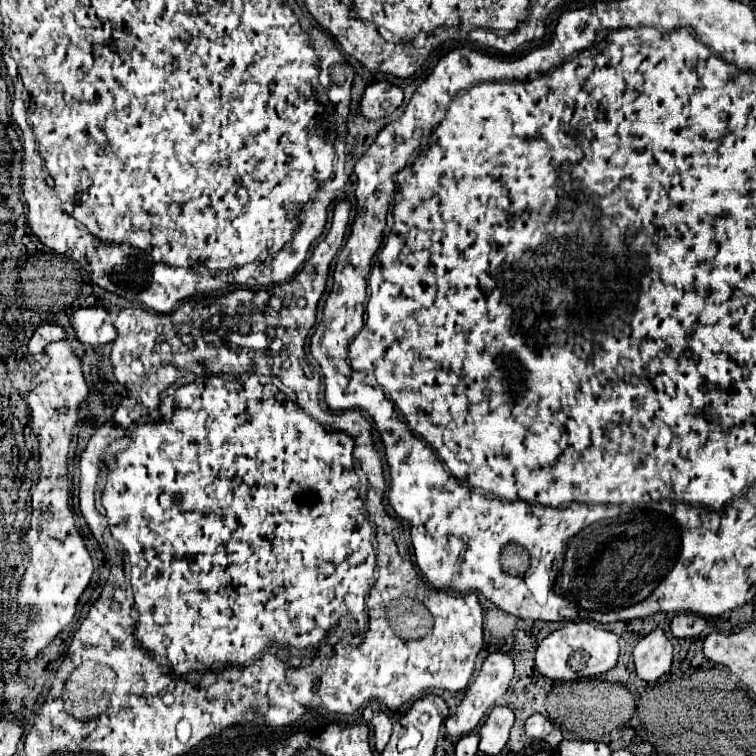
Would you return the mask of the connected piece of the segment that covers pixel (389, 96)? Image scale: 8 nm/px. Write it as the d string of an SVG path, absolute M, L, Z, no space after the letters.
M387 81L371 83L361 97L359 111L367 119L381 119L391 115L403 103L403 91Z

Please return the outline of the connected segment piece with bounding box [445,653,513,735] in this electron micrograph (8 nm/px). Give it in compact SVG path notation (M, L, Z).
M493 653L489 655L483 665L481 665L481 671L479 675L473 679L473 683L465 689L465 695L463 695L463 701L461 705L457 707L455 715L451 715L447 721L445 721L445 727L447 727L447 733L449 735L467 735L471 733L479 721L483 719L483 715L489 711L489 707L499 699L503 697L503 693L507 691L509 687L509 681L513 679L513 661L509 655L503 655L503 653Z

